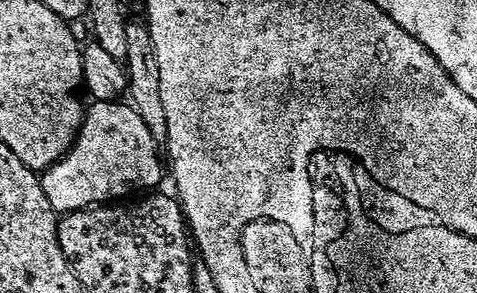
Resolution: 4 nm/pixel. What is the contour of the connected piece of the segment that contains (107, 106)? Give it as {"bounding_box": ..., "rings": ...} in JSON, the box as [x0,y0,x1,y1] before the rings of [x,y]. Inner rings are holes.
{"bounding_box":[41,100,165,212],"rings":[[[95,100],[90,104],[67,153],[41,174],[43,191],[55,212],[83,210],[86,206],[99,204],[107,190],[121,199],[120,191],[127,186],[159,186],[165,178],[160,147],[149,128],[145,128],[145,120],[137,116],[134,106],[123,100]]]}

